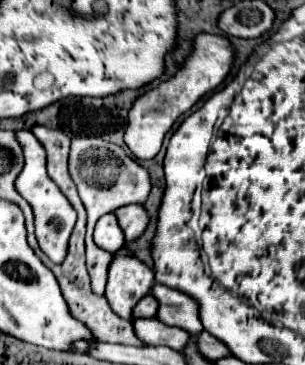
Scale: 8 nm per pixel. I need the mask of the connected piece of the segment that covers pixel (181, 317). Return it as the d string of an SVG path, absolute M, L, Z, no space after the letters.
M160 283L152 285L150 295L156 297L156 301L158 301L156 319L164 321L166 325L180 327L192 335L202 331L202 323L198 319L198 311L196 311L198 307L196 307L194 299L190 299L182 291L170 289L170 287L160 285Z

